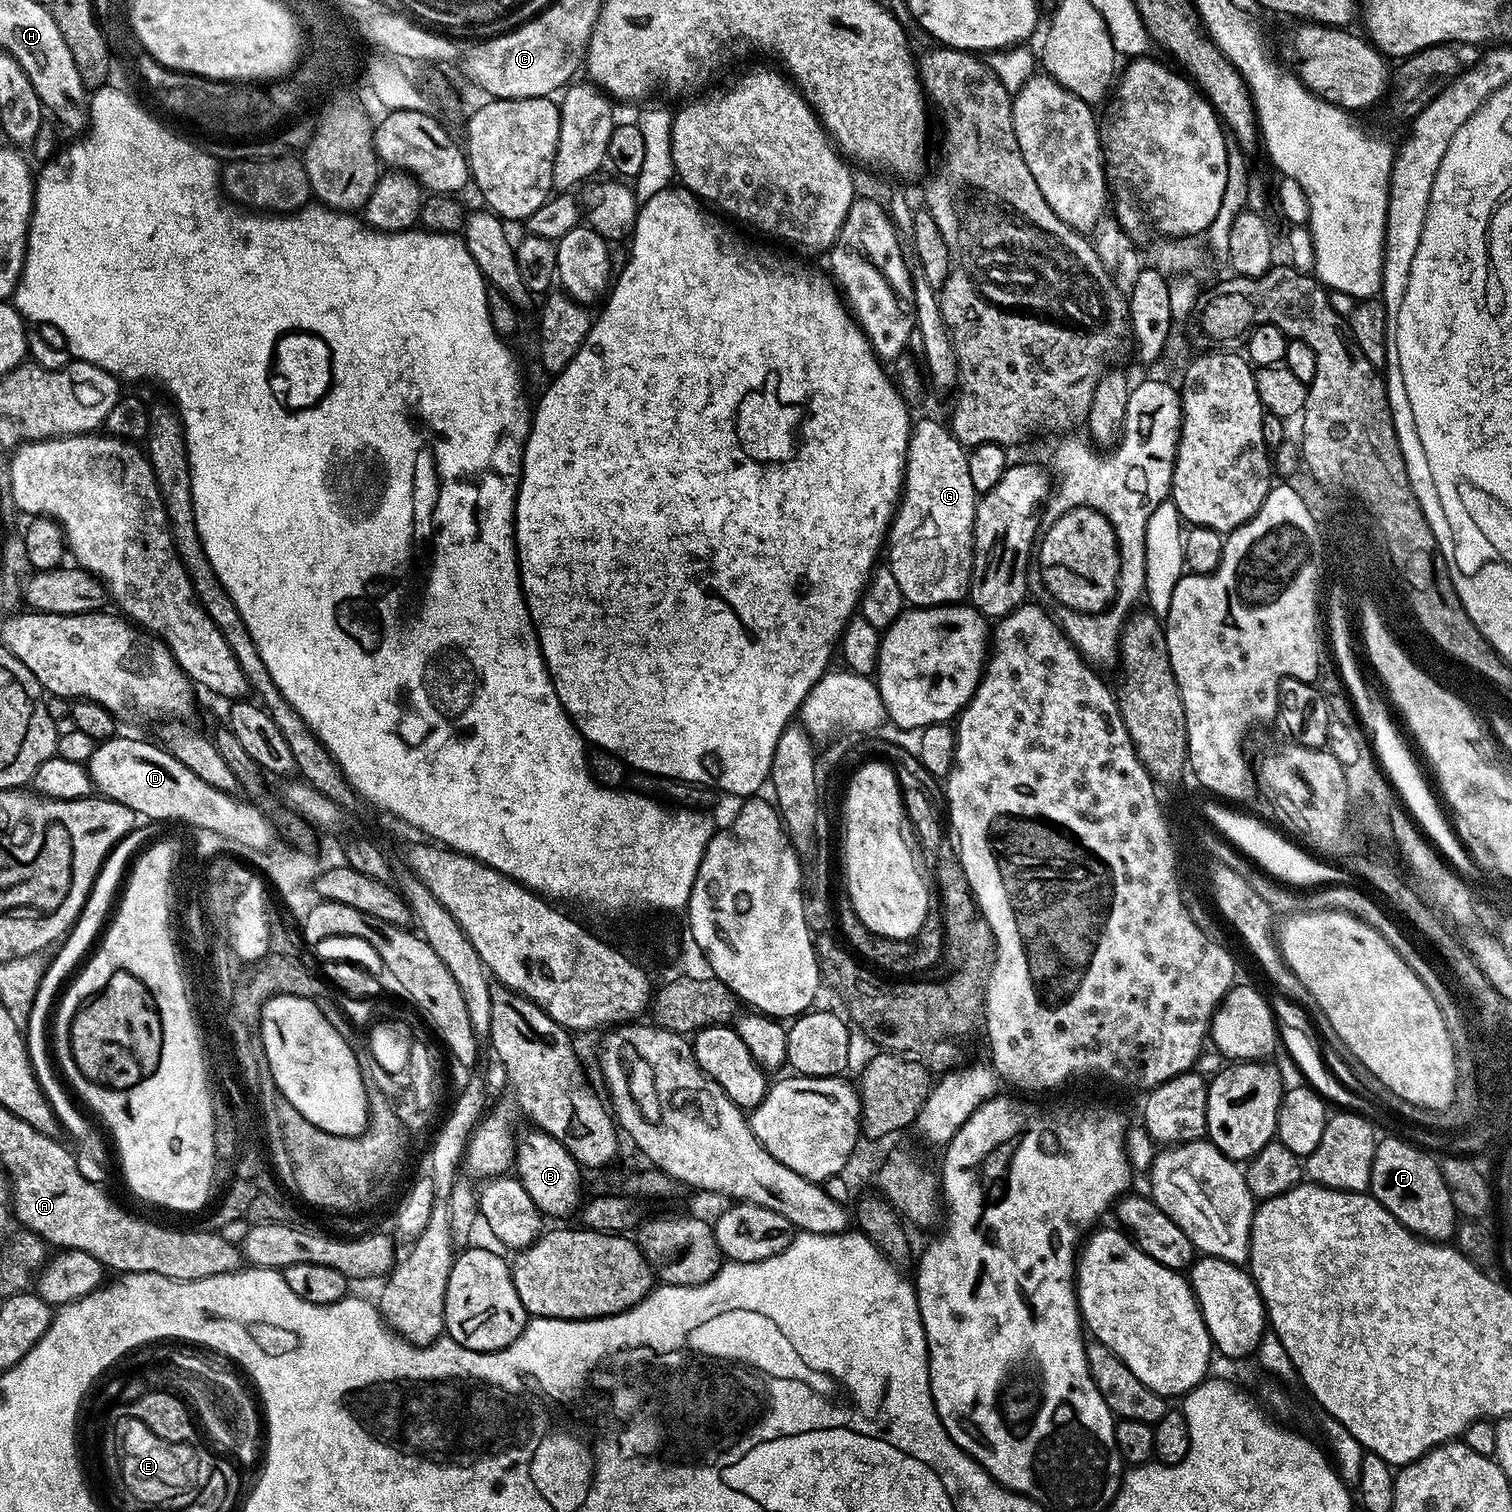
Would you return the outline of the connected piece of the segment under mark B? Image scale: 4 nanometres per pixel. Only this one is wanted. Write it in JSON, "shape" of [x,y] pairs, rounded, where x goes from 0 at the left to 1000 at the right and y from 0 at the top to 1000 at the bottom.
{"shape":[[[356,747],[351,748],[347,751],[345,751],[341,757],[341,777],[345,782],[348,790],[353,792],[353,798],[356,798],[356,800],[360,805],[376,804],[378,801],[379,804],[385,796],[385,793],[384,794],[384,771],[382,770],[381,767],[376,763],[374,758],[372,758],[372,755]]]}

